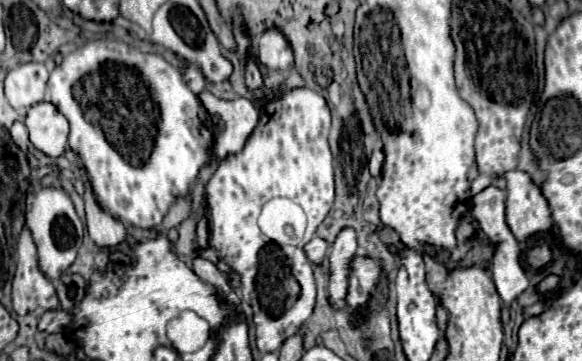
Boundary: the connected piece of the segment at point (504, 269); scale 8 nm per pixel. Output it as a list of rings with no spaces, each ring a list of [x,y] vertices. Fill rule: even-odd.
[[[490,186],[488,190],[476,194],[472,214],[478,220],[478,224],[484,230],[484,234],[496,246],[494,260],[492,260],[492,278],[494,278],[494,284],[498,288],[498,294],[500,294],[504,306],[510,308],[516,302],[516,298],[528,288],[530,282],[528,282],[528,272],[526,272],[526,268],[522,264],[522,258],[520,258],[520,246],[518,246],[514,234],[510,232],[510,228],[506,224],[506,206],[504,206],[504,202],[506,202],[504,190],[496,188],[496,186]]]

